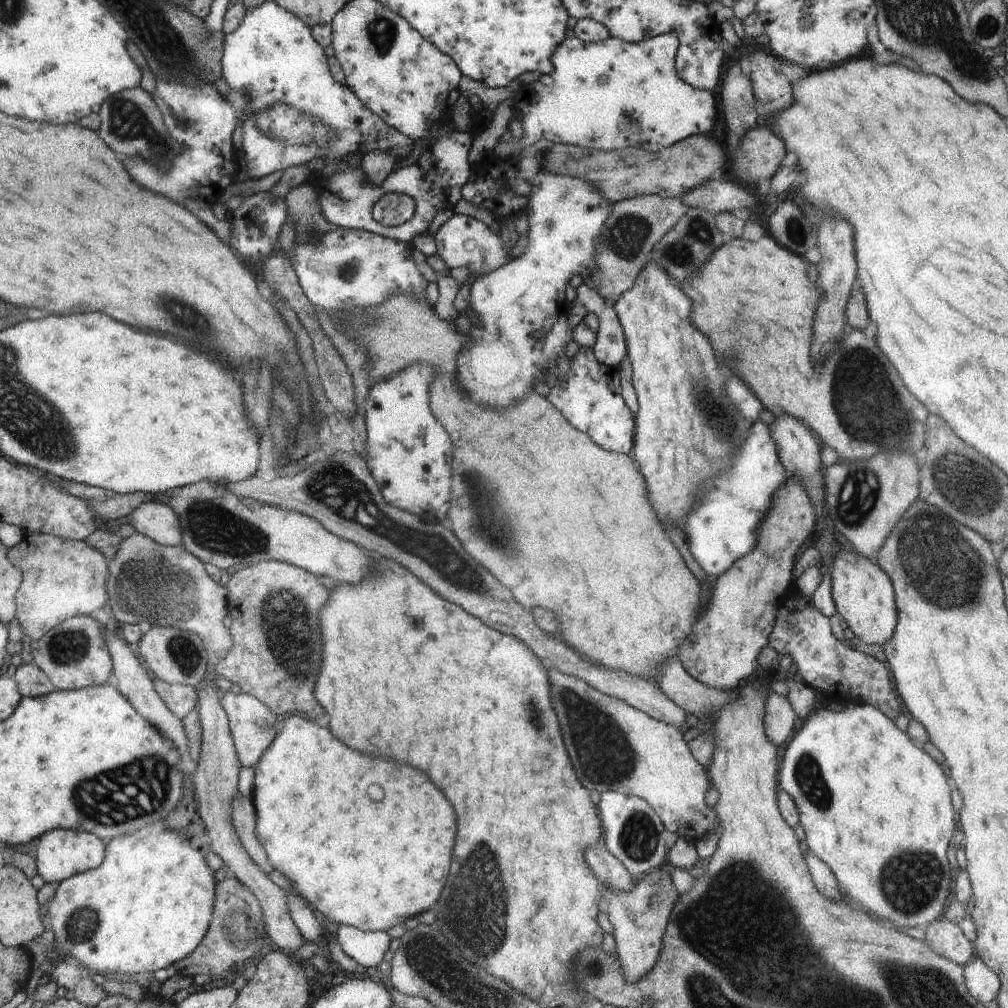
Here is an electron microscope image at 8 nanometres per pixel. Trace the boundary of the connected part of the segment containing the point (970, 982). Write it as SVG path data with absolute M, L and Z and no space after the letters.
M980 958L966 964L963 967L963 975L970 994L978 1002L987 1005L988 1002L997 998L1001 987L1000 977Z

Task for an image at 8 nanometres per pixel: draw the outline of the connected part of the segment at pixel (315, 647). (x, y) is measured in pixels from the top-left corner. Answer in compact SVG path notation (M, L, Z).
M260 561L256 564L249 565L231 577L226 577L224 586L227 590L228 606L230 606L230 608L238 608L242 614L238 616L238 620L232 620L234 624L232 623L229 628L229 633L233 640L232 648L229 649L227 655L222 657L210 671L206 670L205 676L208 673L214 673L216 676L218 674L224 676L226 680L238 684L242 693L248 693L255 699L263 702L275 715L284 714L287 716L288 714L301 714L302 716L306 716L306 714L308 714L306 717L312 721L322 718L322 716L324 716L324 708L322 708L322 706L316 702L316 698L314 698L314 684L316 684L316 678L318 678L318 672L320 672L320 664L322 664L322 656L320 656L320 654L322 654L322 636L320 636L320 624L318 624L318 610L328 602L328 589L324 588L324 585L322 585L312 573L280 561Z

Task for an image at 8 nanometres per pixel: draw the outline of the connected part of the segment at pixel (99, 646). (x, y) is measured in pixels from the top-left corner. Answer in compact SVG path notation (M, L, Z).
M88 616L72 617L44 633L31 644L33 663L48 676L58 691L106 685L113 662L105 643L103 626Z

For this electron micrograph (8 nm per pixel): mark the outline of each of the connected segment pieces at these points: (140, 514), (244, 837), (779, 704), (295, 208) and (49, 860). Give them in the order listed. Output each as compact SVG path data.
M150 501L141 504L128 517L136 532L145 534L161 545L183 548L179 516L168 504Z
M238 792L231 800L231 819L236 834L250 858L265 872L273 870L255 833L256 815L251 798Z
M770 694L765 702L764 730L767 739L775 746L782 746L796 726L796 712L788 699L778 694Z
M311 181L304 182L296 191L292 190L286 200L290 201L291 205L287 210L287 218L295 226L294 244L319 245L325 234L338 228L324 220L319 194Z
M54 829L40 836L36 846L35 863L37 874L47 883L59 884L71 876L98 868L104 857L104 843L92 833L72 829Z

